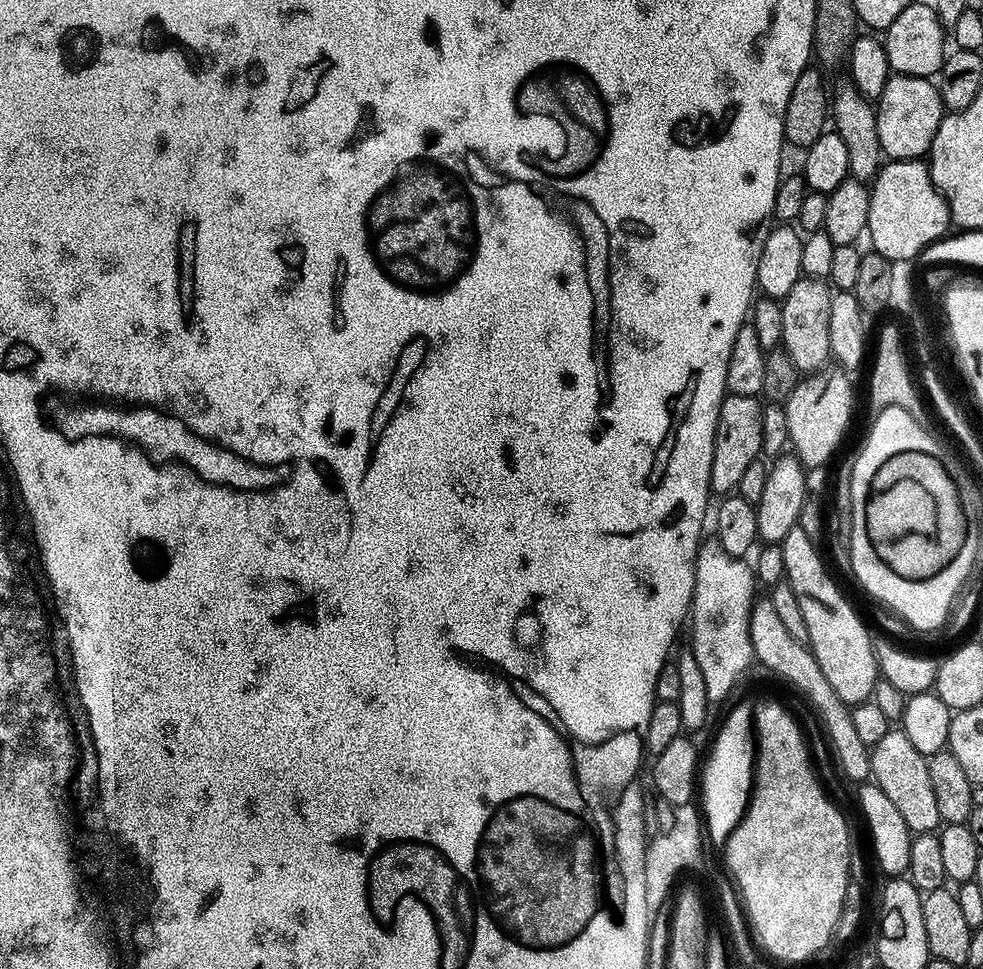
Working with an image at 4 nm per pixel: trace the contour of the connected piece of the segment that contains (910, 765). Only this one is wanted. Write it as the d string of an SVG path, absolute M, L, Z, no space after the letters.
M890 730L882 742L871 745L872 775L874 782L898 806L898 814L902 814L902 822L906 822L909 832L936 832L942 821L938 814L938 797L934 794L934 782L930 780L928 760L918 750L914 750L914 742L906 738L903 730Z

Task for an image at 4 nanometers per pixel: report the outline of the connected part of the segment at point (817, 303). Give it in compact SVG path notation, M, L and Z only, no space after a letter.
M802 278L790 286L790 294L782 297L782 347L788 352L800 374L821 371L829 363L830 302L832 292L824 280Z

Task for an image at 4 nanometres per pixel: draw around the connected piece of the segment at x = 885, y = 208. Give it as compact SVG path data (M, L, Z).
M923 159L885 163L871 181L870 191L878 198L878 220L880 216L880 226L873 227L874 246L886 259L919 257L929 244L935 244L949 231L948 204L934 186L929 165Z

